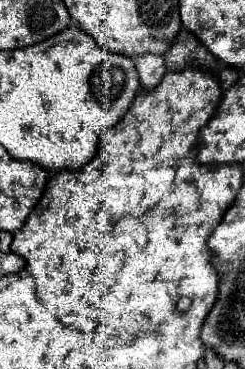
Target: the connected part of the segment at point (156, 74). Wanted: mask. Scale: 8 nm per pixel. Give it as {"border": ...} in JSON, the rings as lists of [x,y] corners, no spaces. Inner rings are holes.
{"border":[[[149,53],[147,55],[137,55],[135,57],[135,67],[139,71],[139,79],[141,79],[141,85],[145,89],[153,89],[167,71],[163,57],[161,55],[149,55]]]}

